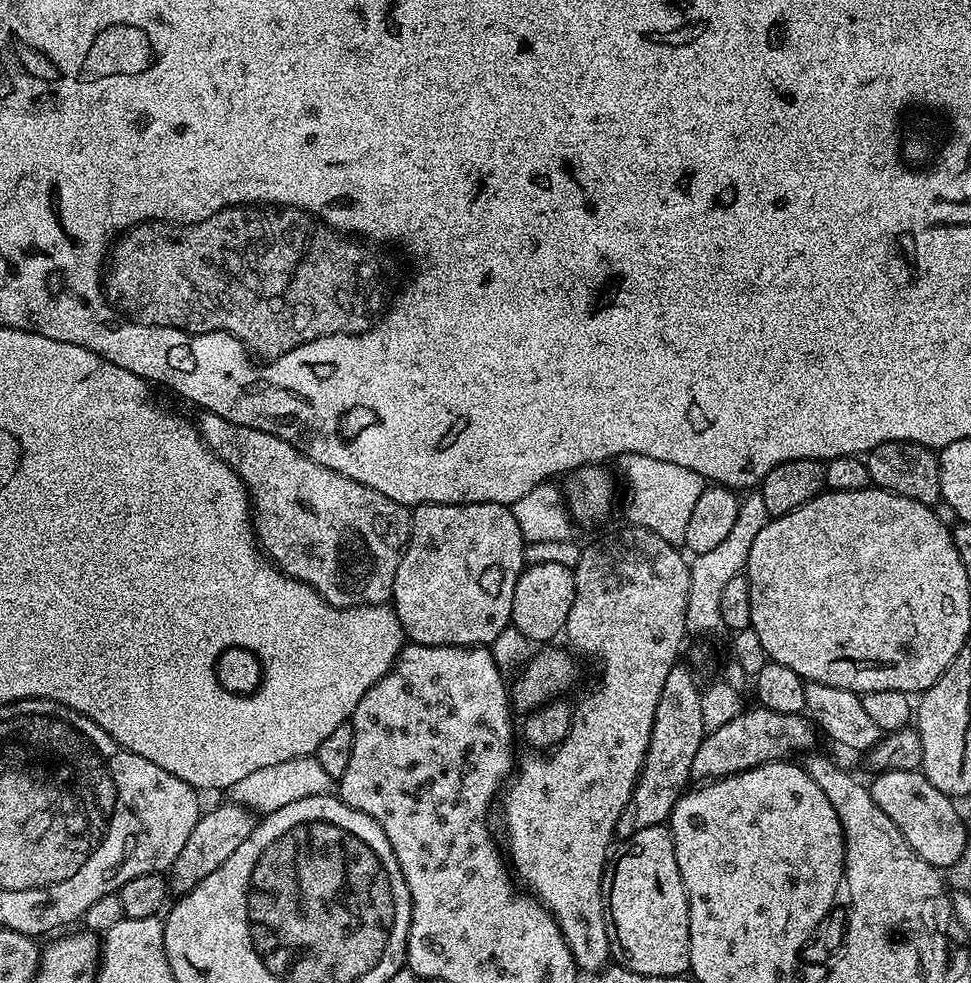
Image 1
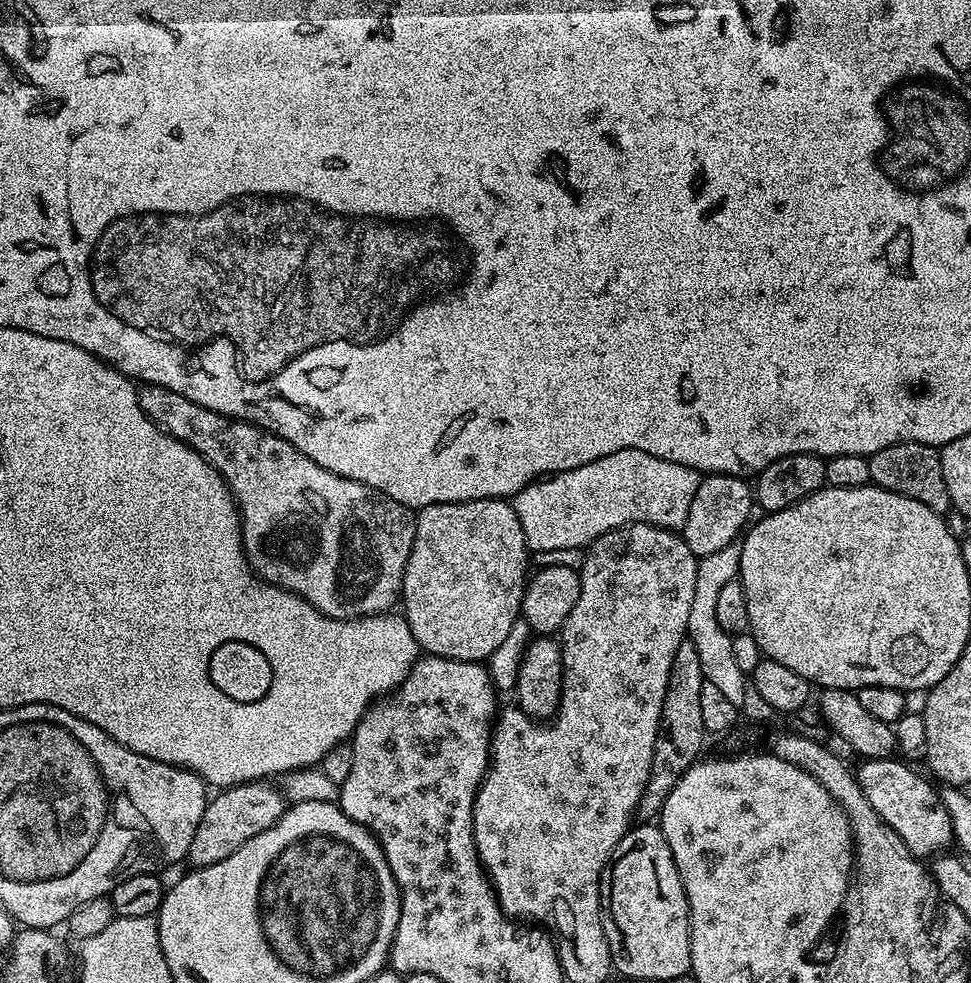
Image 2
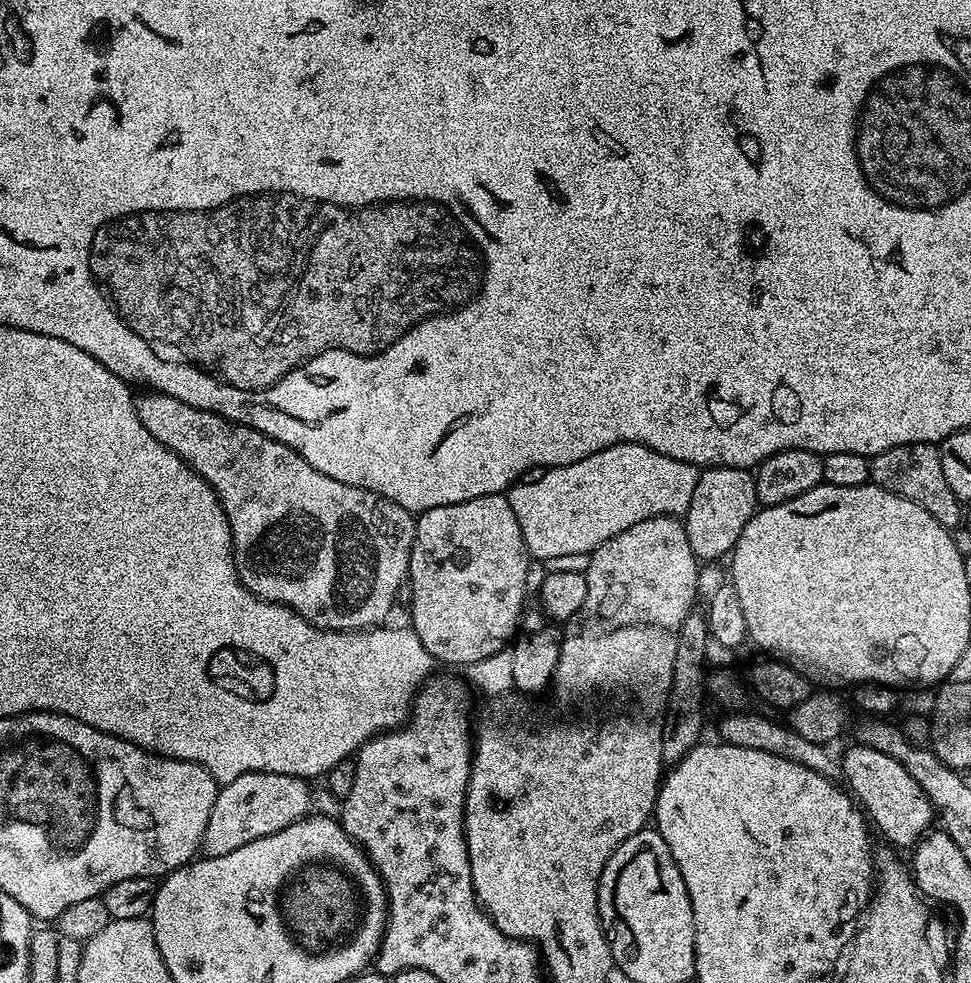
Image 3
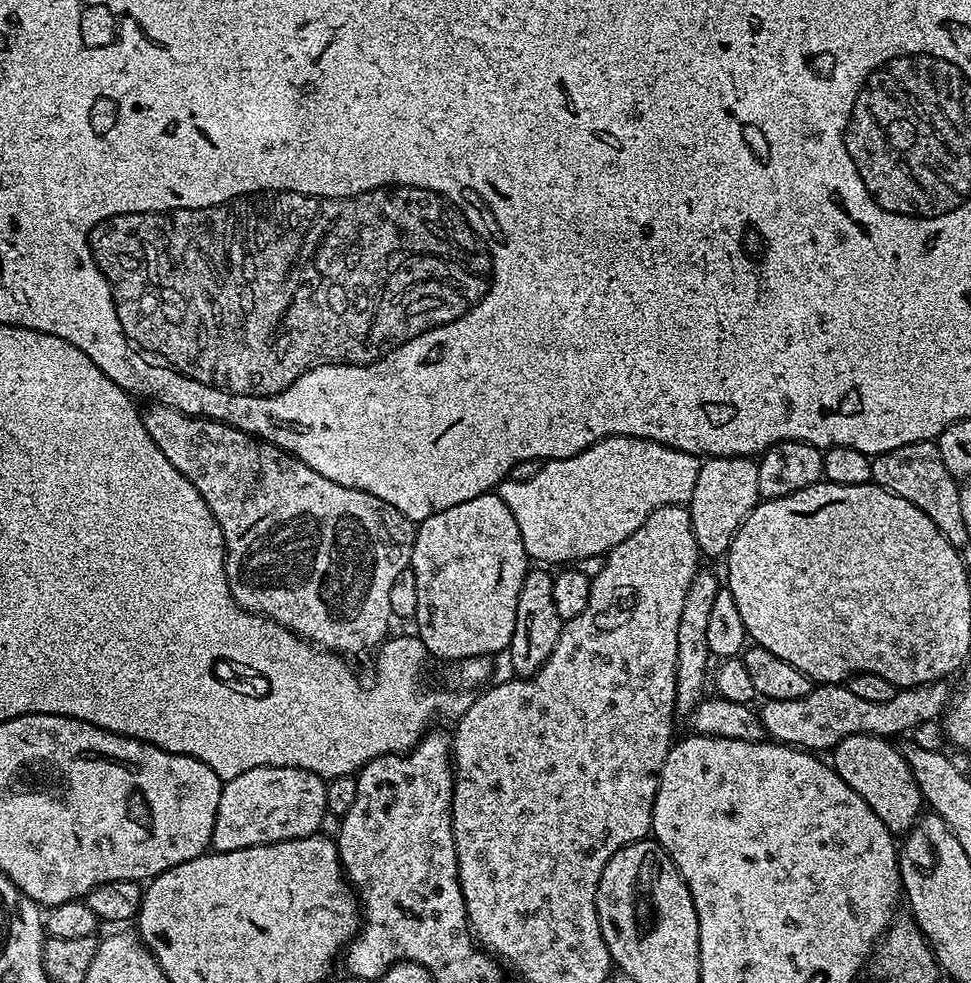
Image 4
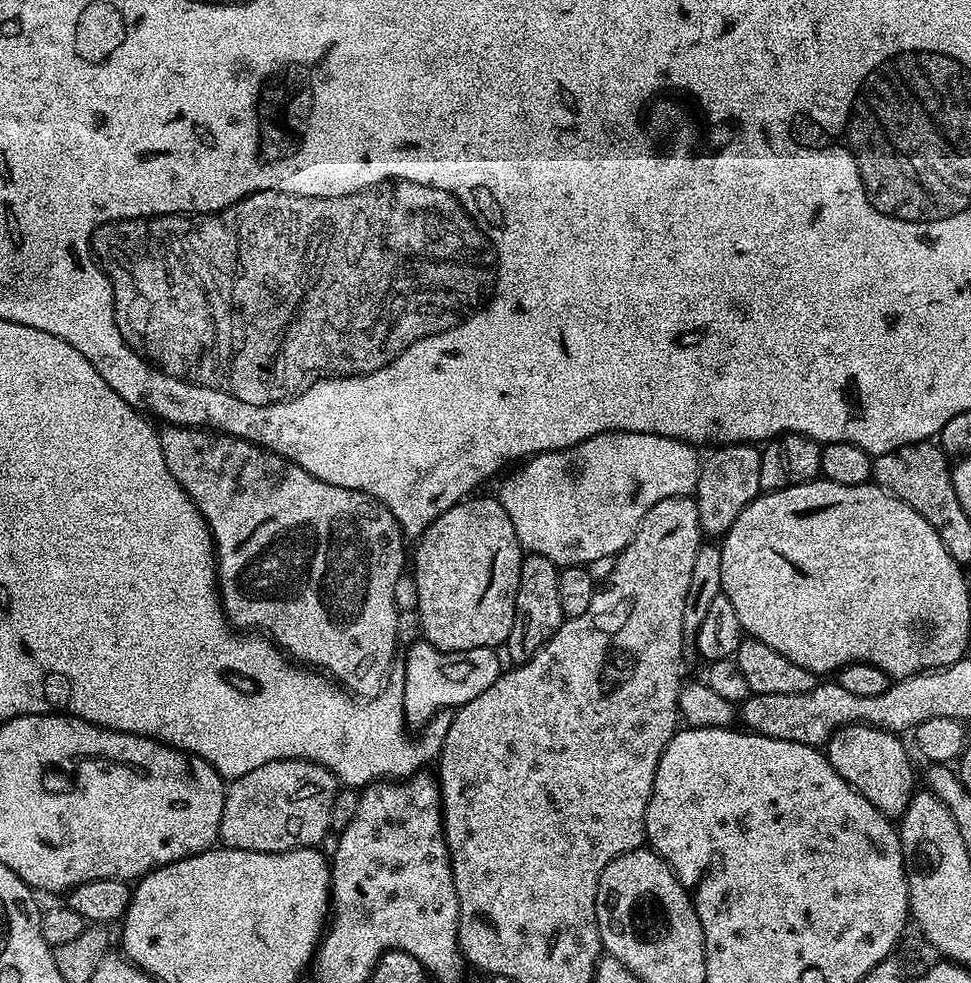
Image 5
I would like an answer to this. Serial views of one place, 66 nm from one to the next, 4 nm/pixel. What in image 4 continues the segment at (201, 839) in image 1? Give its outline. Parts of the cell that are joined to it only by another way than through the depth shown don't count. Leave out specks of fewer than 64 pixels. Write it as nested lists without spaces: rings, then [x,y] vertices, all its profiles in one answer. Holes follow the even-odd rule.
[[[255,768],[238,774],[238,778],[221,787],[211,851],[246,850],[250,846],[317,835],[320,823],[326,820],[327,789],[324,777],[301,768]]]

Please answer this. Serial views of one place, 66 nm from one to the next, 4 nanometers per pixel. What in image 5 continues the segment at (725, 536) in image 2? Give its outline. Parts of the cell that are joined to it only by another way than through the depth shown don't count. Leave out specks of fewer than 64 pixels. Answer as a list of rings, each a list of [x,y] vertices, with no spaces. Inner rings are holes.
[[[726,444],[703,457],[700,477],[696,483],[694,499],[698,506],[701,533],[712,538],[723,537],[734,526],[734,518],[746,510],[746,506],[761,495],[758,470],[762,470],[761,449],[755,444]]]

